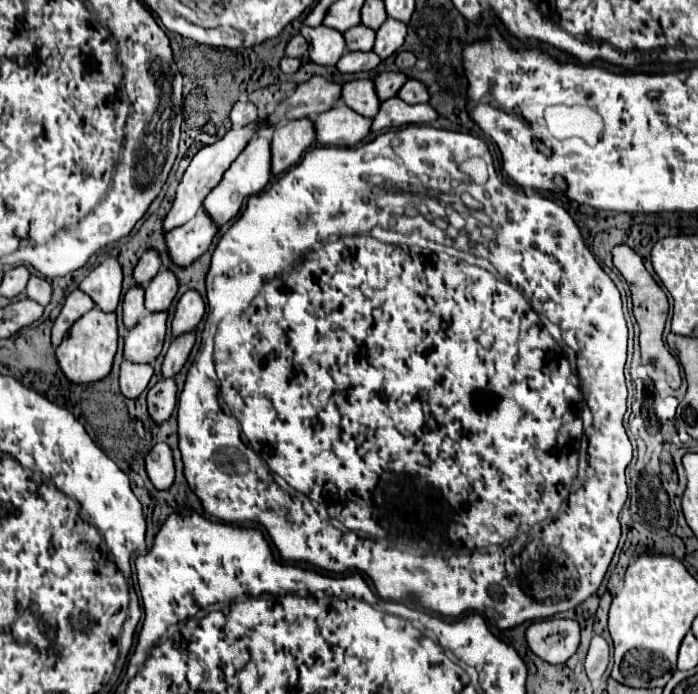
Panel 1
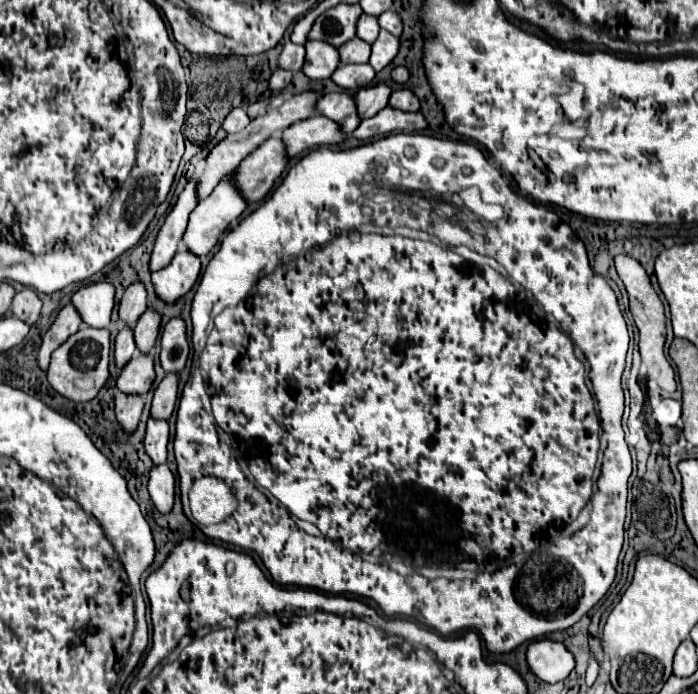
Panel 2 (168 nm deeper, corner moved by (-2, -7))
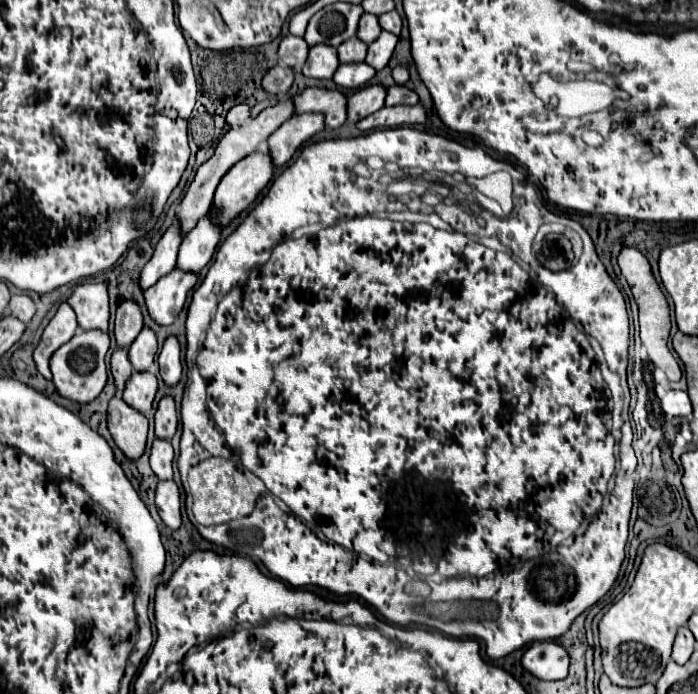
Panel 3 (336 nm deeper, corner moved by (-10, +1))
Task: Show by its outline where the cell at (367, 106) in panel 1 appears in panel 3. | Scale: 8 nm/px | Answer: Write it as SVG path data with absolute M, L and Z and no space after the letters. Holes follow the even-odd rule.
M306 88L294 96L294 114L304 112L322 114L326 128L340 128L346 122L346 96L338 90Z

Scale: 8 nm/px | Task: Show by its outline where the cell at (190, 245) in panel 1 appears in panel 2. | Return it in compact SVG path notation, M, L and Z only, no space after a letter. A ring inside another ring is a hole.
M180 248L170 264L158 272L152 272L152 282L162 300L174 302L184 296L198 280L202 262L200 256L192 254L188 248Z

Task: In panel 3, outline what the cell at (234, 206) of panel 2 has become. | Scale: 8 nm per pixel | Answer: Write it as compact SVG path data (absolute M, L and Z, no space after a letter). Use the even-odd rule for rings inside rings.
M204 216L192 232L188 232L180 244L178 252L178 270L200 274L200 270L210 262L214 248L220 240L220 226L210 222L210 216Z

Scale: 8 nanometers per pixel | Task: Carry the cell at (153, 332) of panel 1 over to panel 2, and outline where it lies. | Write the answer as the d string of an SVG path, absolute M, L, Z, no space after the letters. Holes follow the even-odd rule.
M150 352L138 354L126 362L116 384L118 390L128 394L146 394L154 382L154 356Z

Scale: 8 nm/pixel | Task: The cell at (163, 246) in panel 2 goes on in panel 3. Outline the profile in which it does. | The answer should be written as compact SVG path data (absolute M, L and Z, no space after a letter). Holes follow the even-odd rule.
M178 224L170 226L168 232L160 238L160 242L156 244L156 250L150 258L150 262L142 268L140 272L140 282L138 286L142 290L150 288L152 284L156 284L162 276L166 276L168 272L172 272L176 268L176 252L180 248L180 228Z

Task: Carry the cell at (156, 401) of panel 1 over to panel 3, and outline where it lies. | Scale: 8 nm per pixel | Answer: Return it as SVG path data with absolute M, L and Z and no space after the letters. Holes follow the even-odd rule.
M154 440L150 466L152 472L158 476L158 480L172 480L172 458L174 458L174 450L170 440Z

